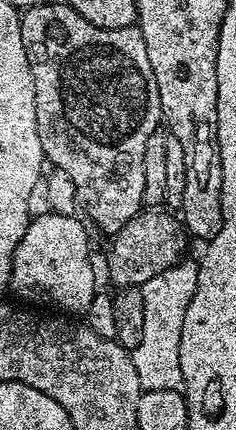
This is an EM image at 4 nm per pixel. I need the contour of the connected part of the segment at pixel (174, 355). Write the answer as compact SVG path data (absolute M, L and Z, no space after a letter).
M182 259L178 265L172 265L140 286L143 291L143 339L139 339L139 347L131 352L142 390L171 391L184 386L183 371L179 367L179 339L183 335L183 315L187 315L196 286L197 265L189 259Z

